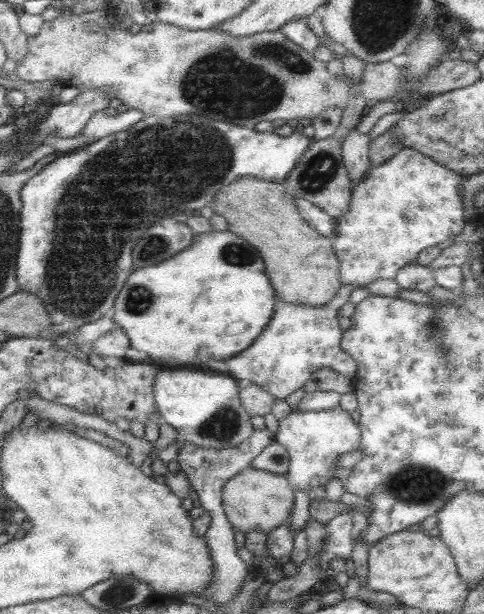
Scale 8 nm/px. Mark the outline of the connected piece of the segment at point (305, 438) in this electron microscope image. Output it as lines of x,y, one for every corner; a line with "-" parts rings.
335,406
320,412
301,412
292,410
277,421
274,441
288,454
286,480
294,490
302,492
307,498
323,498
323,486
340,469
337,458
341,454
357,450
360,432
350,414

